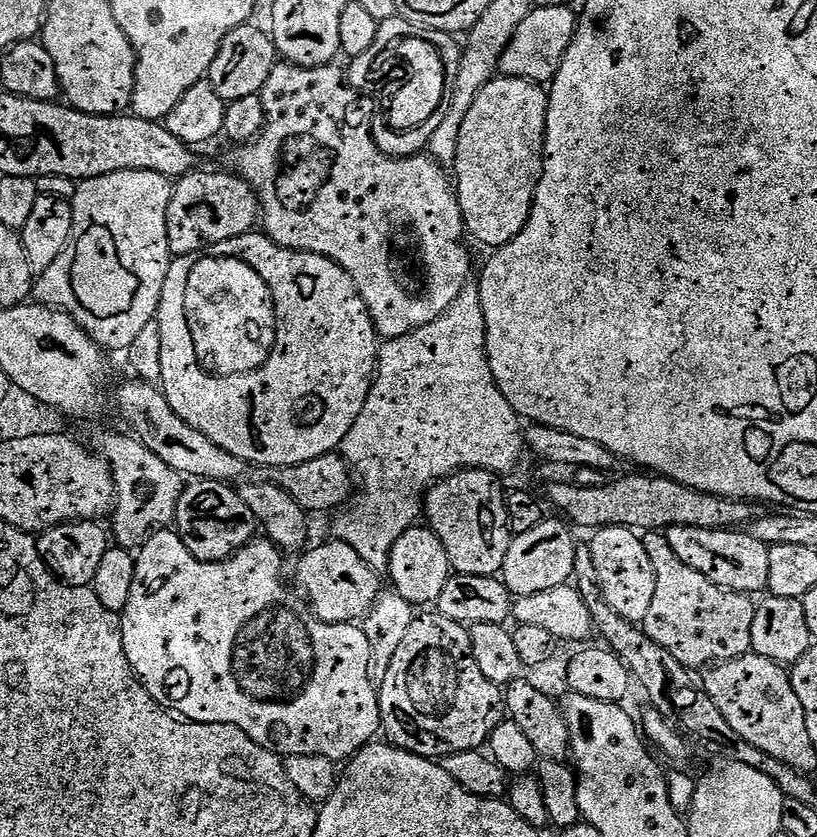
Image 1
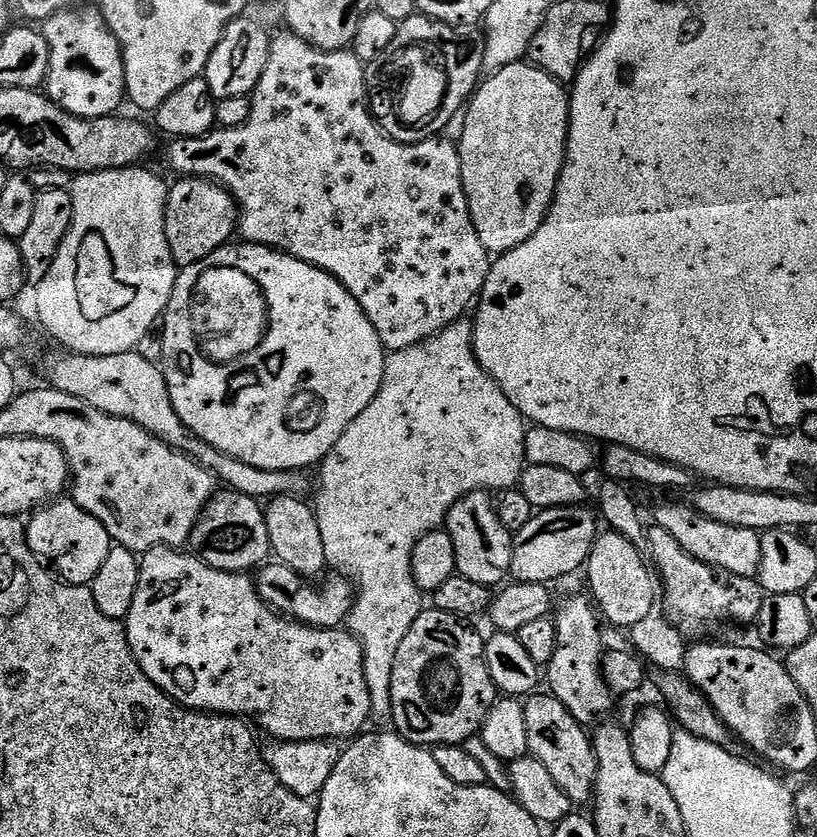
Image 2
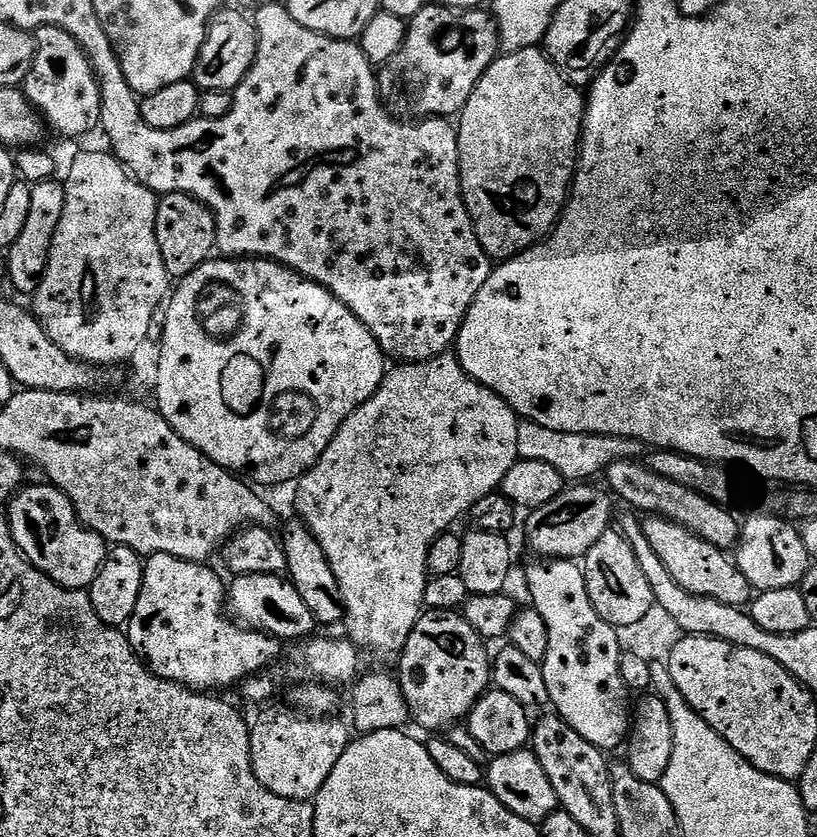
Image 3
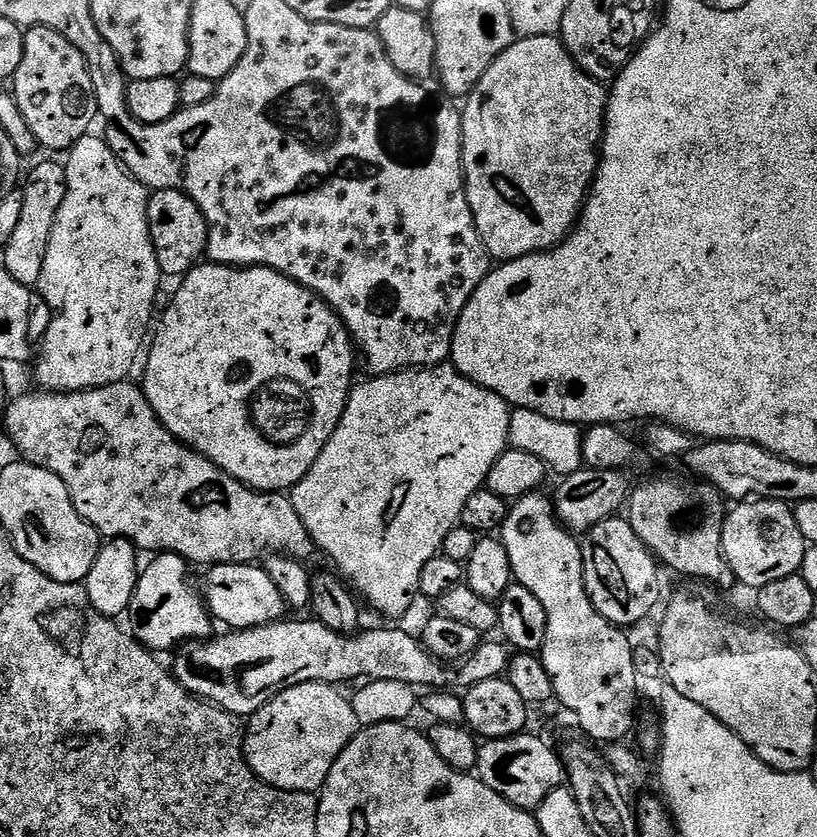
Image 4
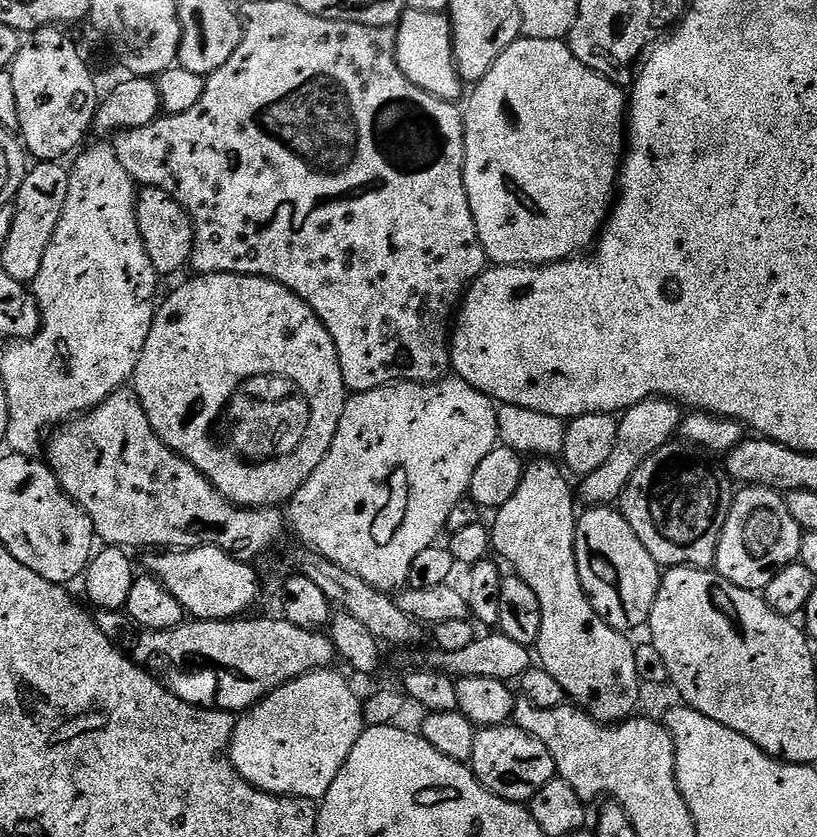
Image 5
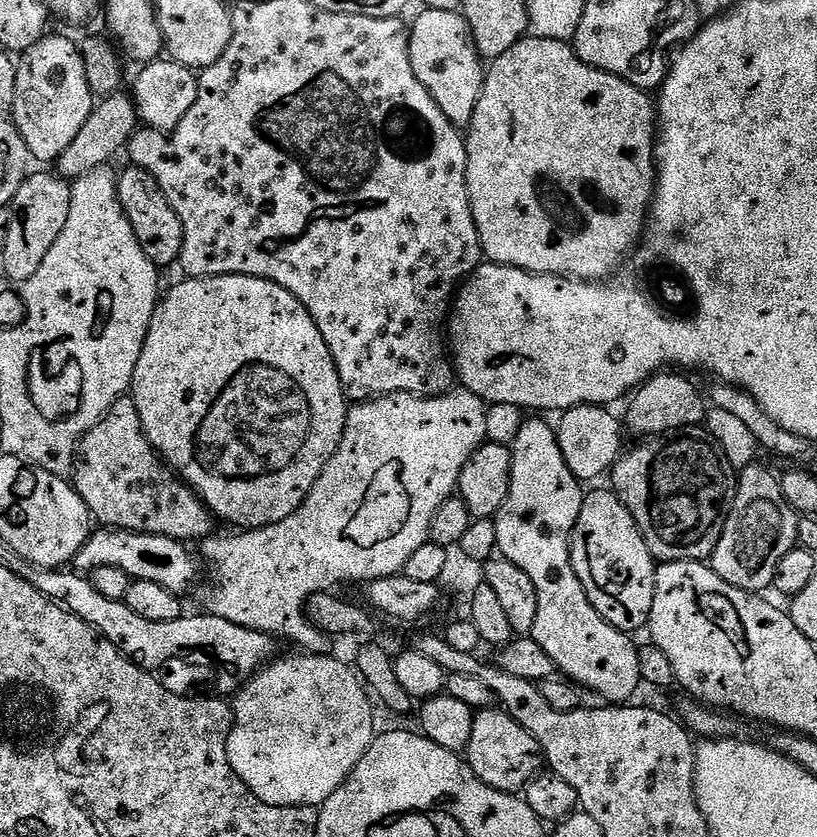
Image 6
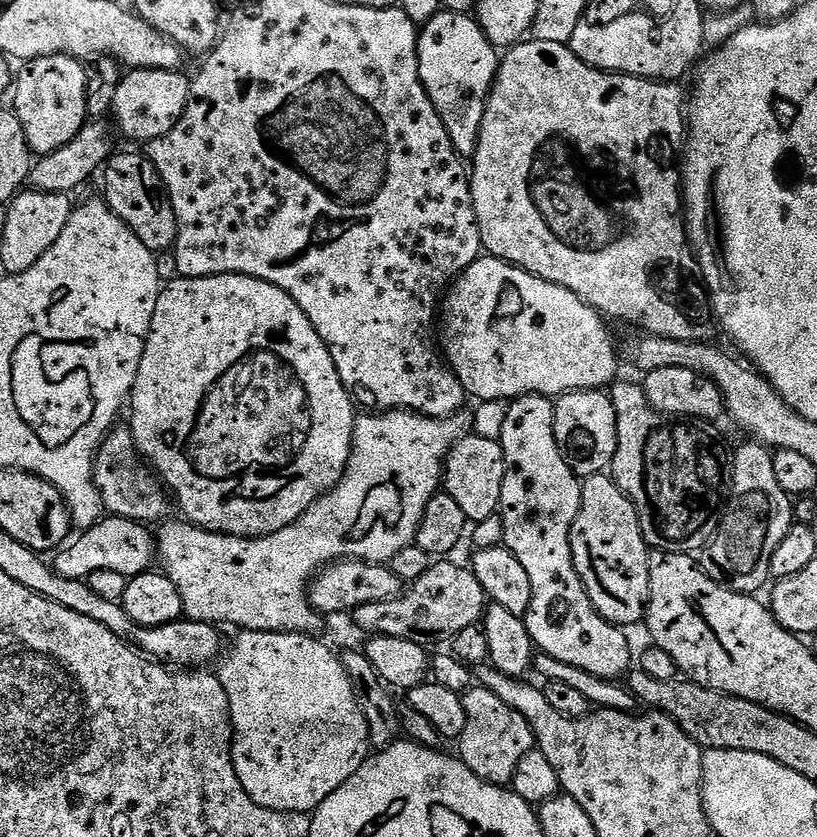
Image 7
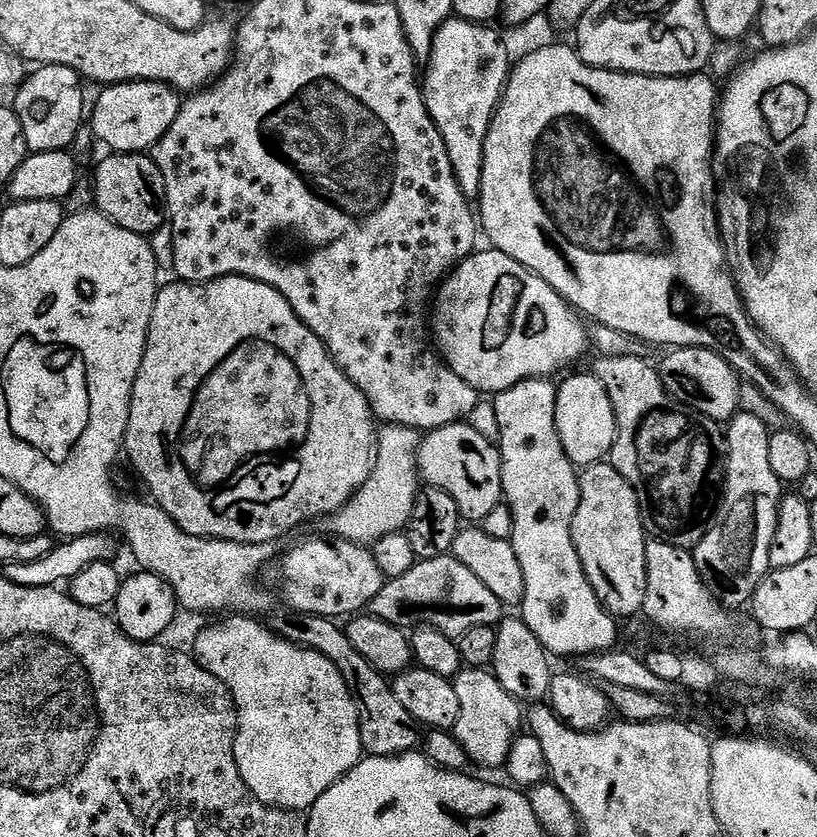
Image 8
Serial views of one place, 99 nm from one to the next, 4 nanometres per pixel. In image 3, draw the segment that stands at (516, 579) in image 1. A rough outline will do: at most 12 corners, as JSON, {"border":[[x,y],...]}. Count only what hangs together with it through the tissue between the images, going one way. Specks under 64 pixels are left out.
{"border":[[596,482],[565,487],[528,520],[540,558],[576,560],[613,527]]}

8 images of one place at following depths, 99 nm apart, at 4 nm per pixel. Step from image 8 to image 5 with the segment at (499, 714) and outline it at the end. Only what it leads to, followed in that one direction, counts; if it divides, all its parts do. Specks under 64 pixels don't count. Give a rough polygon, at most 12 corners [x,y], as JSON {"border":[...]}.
{"border":[[511,723],[477,731],[470,767],[498,798],[557,779],[550,750]]}

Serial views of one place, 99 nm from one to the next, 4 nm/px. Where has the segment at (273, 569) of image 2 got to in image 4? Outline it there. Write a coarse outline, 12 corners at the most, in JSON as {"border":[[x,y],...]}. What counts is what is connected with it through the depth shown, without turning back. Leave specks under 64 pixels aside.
{"border":[[213,564],[202,584],[213,621],[228,630],[285,619],[262,566]]}

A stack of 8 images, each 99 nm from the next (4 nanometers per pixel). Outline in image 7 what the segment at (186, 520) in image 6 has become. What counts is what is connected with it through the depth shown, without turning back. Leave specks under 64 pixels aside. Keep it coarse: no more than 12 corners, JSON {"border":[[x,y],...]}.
{"border":[[113,428],[96,453],[96,489],[113,516],[148,526],[169,493]]}

